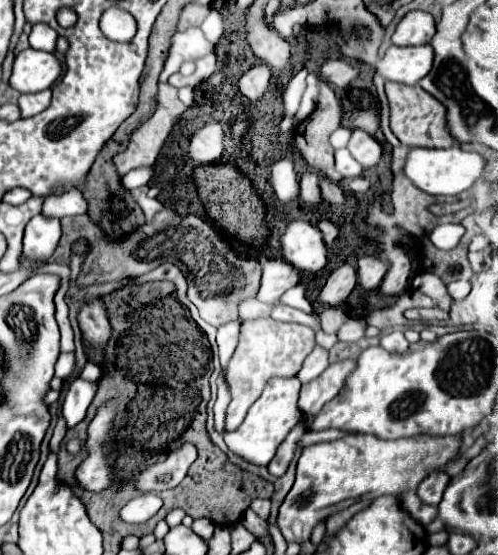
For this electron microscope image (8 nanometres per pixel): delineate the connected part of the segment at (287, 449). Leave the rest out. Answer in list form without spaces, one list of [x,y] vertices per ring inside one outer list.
[[[298,425],[296,429],[292,429],[292,433],[286,437],[286,441],[278,447],[278,451],[276,451],[274,459],[272,459],[272,461],[270,461],[270,465],[268,465],[268,471],[270,471],[272,475],[282,477],[282,475],[286,473],[286,469],[288,469],[288,465],[290,465],[292,457],[294,457],[296,443],[298,443],[298,439],[300,439],[300,435],[302,435],[302,433],[304,433],[304,427],[302,427],[302,425]]]

